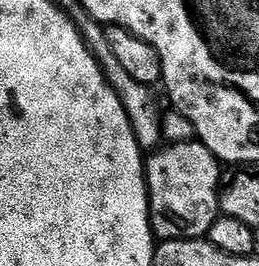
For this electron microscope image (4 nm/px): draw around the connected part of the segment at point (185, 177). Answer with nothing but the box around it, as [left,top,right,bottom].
[146,140,222,242]

